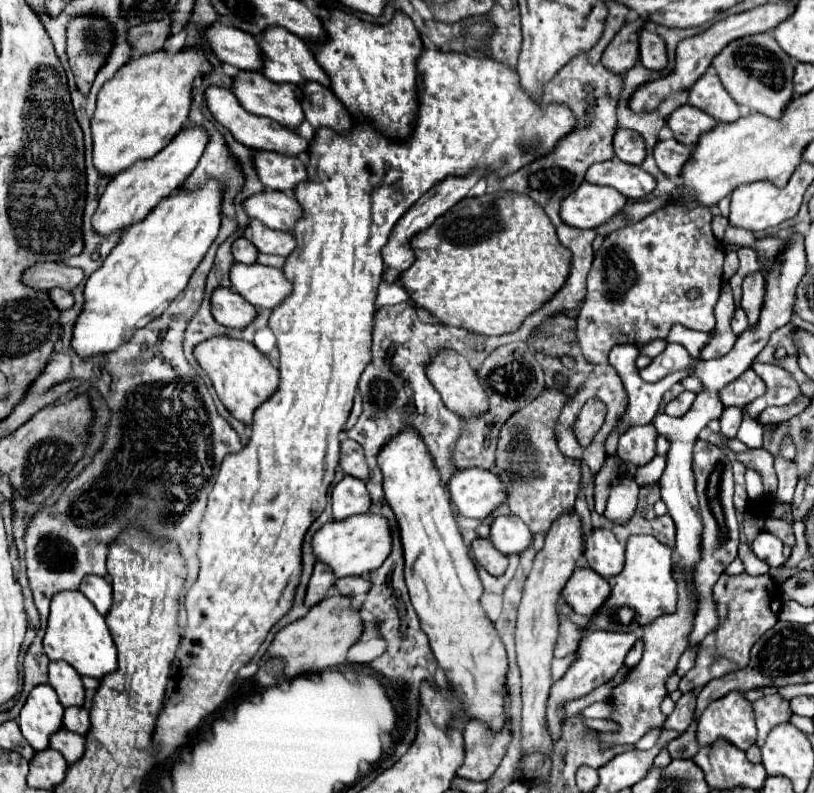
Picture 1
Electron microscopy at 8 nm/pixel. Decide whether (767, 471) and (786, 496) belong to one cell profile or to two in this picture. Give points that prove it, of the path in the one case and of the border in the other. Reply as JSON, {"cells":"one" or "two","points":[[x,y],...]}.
{"cells":"two","points":[[775,456],[773,466],[776,470],[778,480],[775,497]]}

